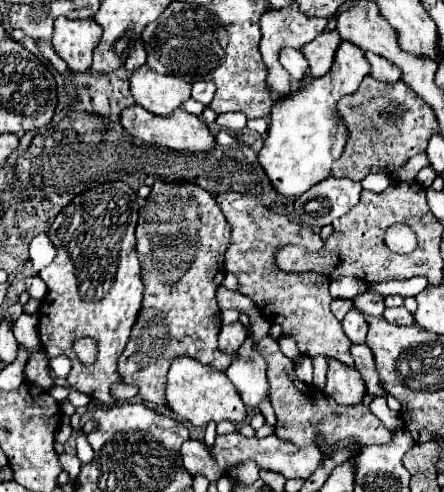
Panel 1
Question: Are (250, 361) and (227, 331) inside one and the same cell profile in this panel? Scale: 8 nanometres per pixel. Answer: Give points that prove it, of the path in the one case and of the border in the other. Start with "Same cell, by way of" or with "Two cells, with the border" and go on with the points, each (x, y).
Two cells, with the border (232, 358), (235, 355), (237, 355), (240, 346), (244, 343), (244, 340), (247, 340), (248, 337)

